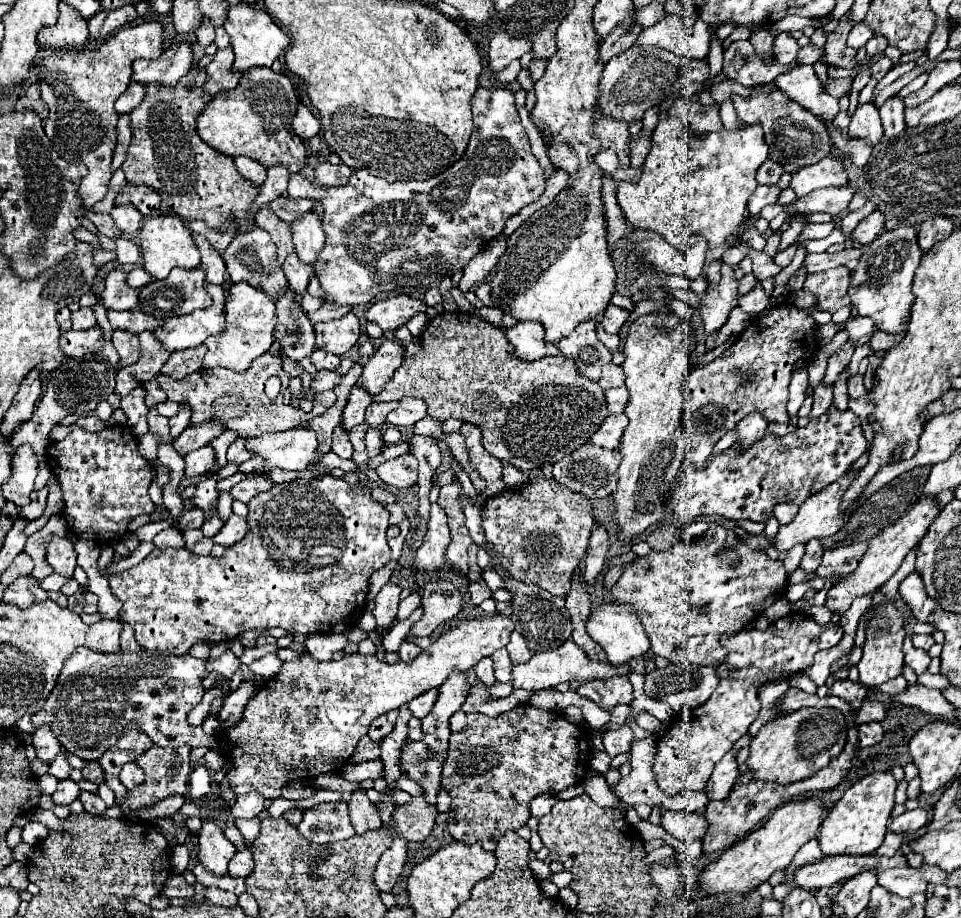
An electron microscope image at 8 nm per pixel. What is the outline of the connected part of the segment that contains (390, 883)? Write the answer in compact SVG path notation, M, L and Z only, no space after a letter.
M396 837L396 841L380 857L378 867L376 867L376 885L378 885L380 891L390 891L394 887L394 883L398 881L398 877L400 877L400 873L404 869L406 857L408 857L406 843Z

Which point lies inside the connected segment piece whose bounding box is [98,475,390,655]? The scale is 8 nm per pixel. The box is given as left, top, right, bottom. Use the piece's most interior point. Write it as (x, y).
(311, 546)

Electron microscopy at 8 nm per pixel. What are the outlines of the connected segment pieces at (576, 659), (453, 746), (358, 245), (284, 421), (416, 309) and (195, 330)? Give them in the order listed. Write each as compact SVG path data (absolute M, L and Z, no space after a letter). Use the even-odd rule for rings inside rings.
M568 639L564 645L560 645L554 651L536 653L528 663L514 665L512 669L512 685L516 689L526 691L538 691L538 689L552 689L562 681L592 681L592 679L610 679L614 675L628 675L630 665L612 665L606 661L592 661L572 639Z
M528 703L518 705L496 719L490 719L482 713L468 713L466 729L450 735L450 749L442 769L442 785L452 797L452 807L448 813L450 835L466 845L480 841L484 851L494 851L498 839L506 831L516 831L526 825L532 797L542 793L558 793L584 777L584 755L588 749L588 735L582 733L580 725L568 723L560 713L528 707Z
M478 87L472 97L472 115L474 129L464 157L446 173L428 181L388 183L358 169L344 187L316 189L300 173L292 175L288 185L290 197L318 199L322 205L326 243L316 261L316 277L328 295L326 301L334 301L338 305L360 305L404 287L436 287L448 273L464 269L486 243L502 233L504 223L512 215L544 193L544 169L532 155L528 135L520 123L514 103L514 91L508 87Z
M264 353L258 359L254 359L250 369L242 373L228 369L210 369L210 371L190 373L180 381L166 375L158 375L158 383L166 391L168 401L178 401L178 403L188 401L188 405L192 407L192 423L204 423L204 419L220 419L226 425L226 429L236 431L240 437L298 429L308 421L312 421L314 417L322 415L336 401L334 391L324 391L324 393L310 391L306 399L288 399L288 403L284 403L284 397L288 393L288 381L290 377L282 369L282 359L270 353ZM272 375L278 375L284 381L282 391L274 401L268 399L264 393L264 383Z
M396 295L396 297L386 297L376 301L368 311L366 311L366 319L376 323L384 333L396 331L398 327L406 325L408 319L416 313L424 313L428 307L426 303L412 299L408 295Z
M207 284L206 291L212 295L212 304L208 309L194 311L186 317L164 319L164 327L160 331L154 331L156 339L162 341L170 353L202 345L210 335L224 331L226 297L222 293L222 287Z

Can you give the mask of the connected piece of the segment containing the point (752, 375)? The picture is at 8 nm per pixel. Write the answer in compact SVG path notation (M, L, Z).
M784 301L768 317L758 317L720 357L690 373L690 401L684 409L684 427L688 435L686 457L694 465L704 465L720 437L734 429L750 411L764 411L766 419L776 423L790 419L786 411L790 373L798 359L814 356L816 333L816 321L790 301Z

